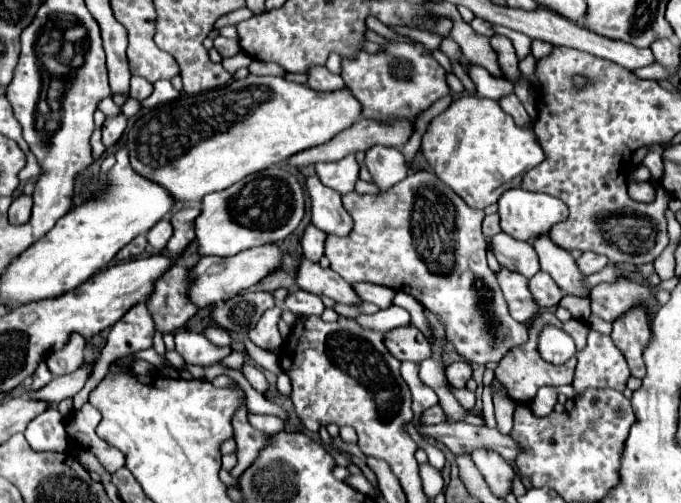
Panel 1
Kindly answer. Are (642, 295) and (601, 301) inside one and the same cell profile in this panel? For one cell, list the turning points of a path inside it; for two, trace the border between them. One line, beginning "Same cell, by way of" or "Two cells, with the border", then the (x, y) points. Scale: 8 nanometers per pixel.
Same cell, by way of (600, 295)

